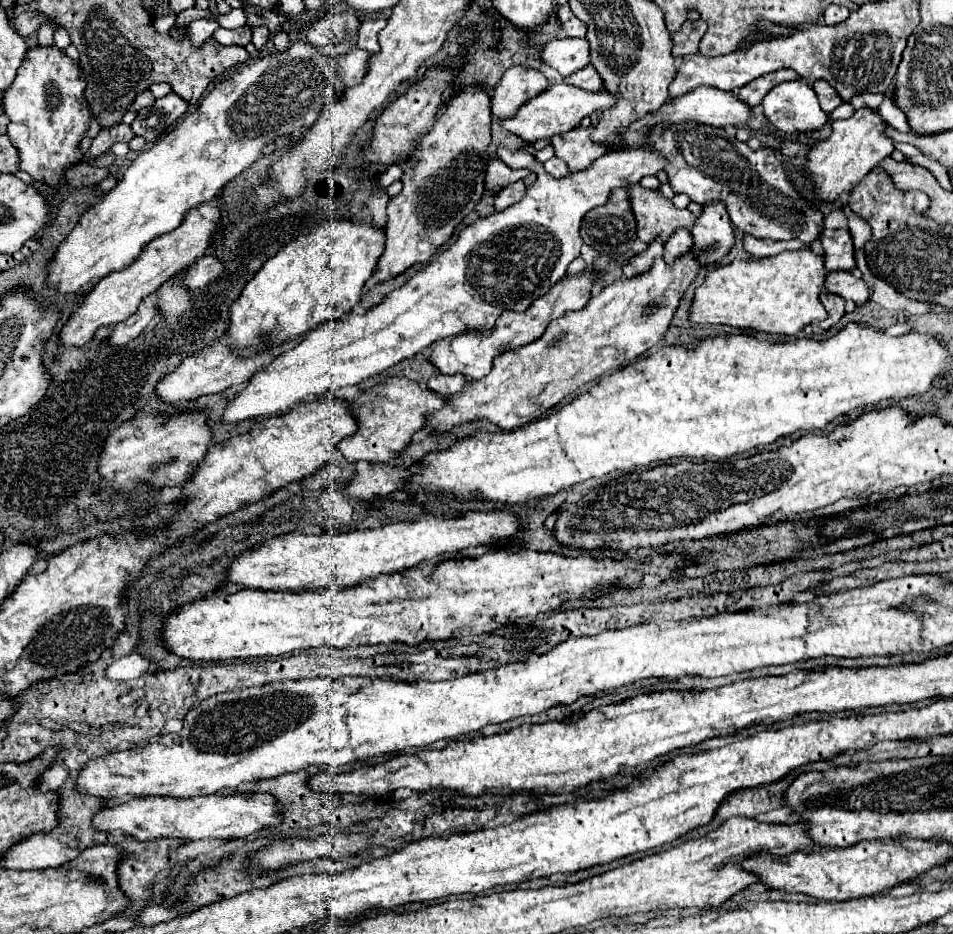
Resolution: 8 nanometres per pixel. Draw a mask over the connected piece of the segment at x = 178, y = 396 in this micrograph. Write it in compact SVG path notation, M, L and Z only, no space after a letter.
M214 342L206 352L200 352L196 356L188 356L186 360L182 360L182 364L166 374L158 384L156 384L156 396L162 402L190 402L196 400L200 396L208 396L208 394L218 394L224 392L228 388L240 386L244 384L254 372L262 370L266 364L270 364L272 360L272 352L260 352L252 358L240 358L236 356L230 348L226 348L220 342Z

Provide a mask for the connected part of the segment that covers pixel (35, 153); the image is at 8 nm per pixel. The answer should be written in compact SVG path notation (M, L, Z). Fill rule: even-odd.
M38 46L26 52L26 58L14 82L4 96L4 112L10 118L8 136L20 154L20 170L28 172L34 180L46 182L50 186L64 186L64 170L82 160L82 154L78 152L78 142L84 138L84 132L92 122L90 110L86 108L86 102L82 98L84 86L86 82L80 76L78 64L62 54L62 50L58 50L56 46Z

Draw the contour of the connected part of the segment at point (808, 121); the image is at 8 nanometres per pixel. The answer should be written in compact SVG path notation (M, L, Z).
M804 80L782 82L774 86L762 100L764 116L782 132L814 132L820 130L830 116L820 108L814 88Z

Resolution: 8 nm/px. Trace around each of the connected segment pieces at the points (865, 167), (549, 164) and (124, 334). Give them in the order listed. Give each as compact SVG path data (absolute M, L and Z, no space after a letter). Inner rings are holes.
M860 108L846 120L834 120L832 136L828 140L820 140L808 152L808 162L804 164L816 184L820 200L834 202L842 192L852 192L852 188L858 186L878 162L894 152L894 142L886 136L888 128L886 120L882 120L882 116L872 108Z
M556 156L550 158L550 160L546 160L546 162L544 162L544 168L546 168L546 172L552 174L554 178L562 178L562 176L566 176L566 174L570 172L570 170L566 168L566 162L564 162L564 160L558 160Z
M154 294L146 296L146 300L138 306L138 310L136 310L128 320L116 324L114 330L112 330L112 334L110 334L110 338L108 338L108 344L110 344L110 346L126 346L130 340L136 340L138 334L142 332L142 328L144 328L144 326L154 318L154 314L156 314L156 310L154 310L156 302L154 302L154 300L156 300Z

